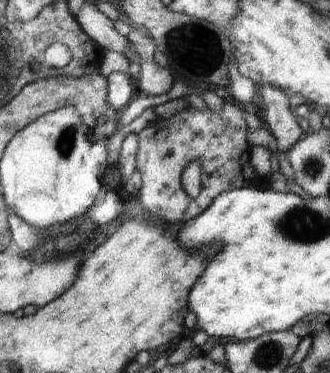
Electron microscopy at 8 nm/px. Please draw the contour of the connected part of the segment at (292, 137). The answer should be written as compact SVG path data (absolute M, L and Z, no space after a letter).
M260 86L266 103L266 119L270 132L276 137L278 151L287 153L304 136L306 127L288 110L288 95L272 86Z

